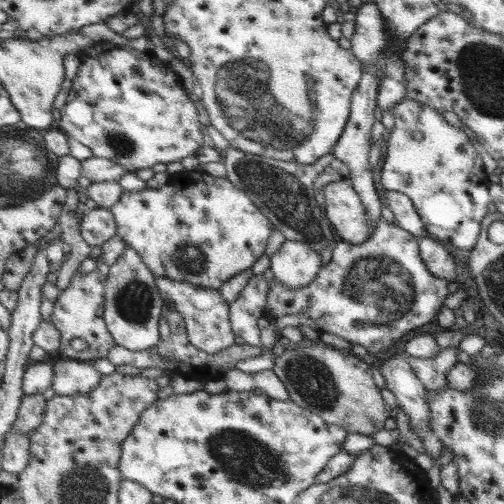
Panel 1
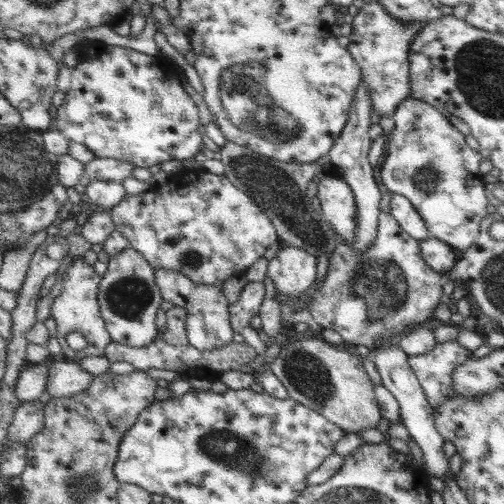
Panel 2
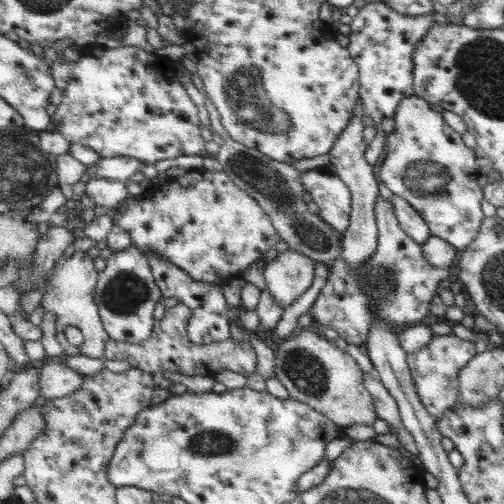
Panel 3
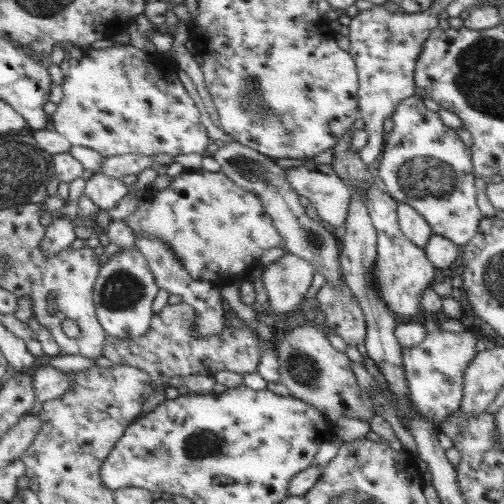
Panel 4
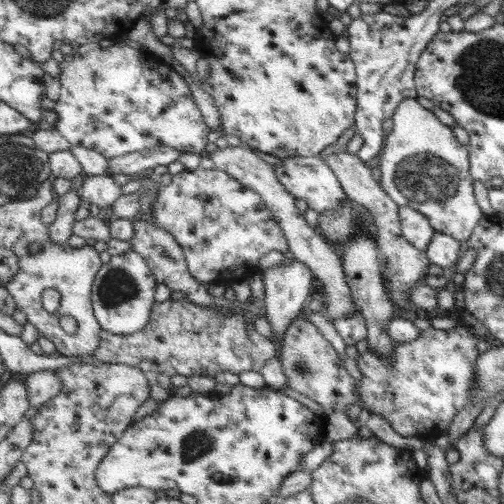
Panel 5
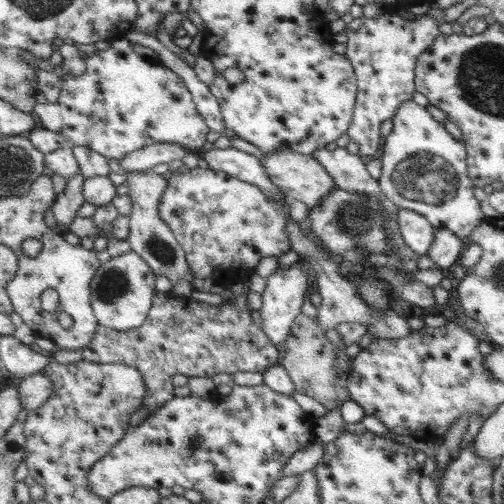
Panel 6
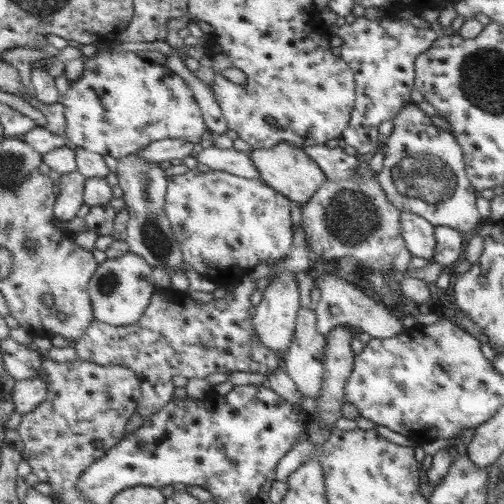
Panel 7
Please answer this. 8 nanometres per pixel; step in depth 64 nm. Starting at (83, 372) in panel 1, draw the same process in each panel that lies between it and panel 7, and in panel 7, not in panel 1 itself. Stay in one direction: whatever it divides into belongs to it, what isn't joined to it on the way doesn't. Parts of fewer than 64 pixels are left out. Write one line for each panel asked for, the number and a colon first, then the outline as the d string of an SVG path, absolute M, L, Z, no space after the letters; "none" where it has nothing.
2: M65 360L65 362L49 362L49 390L47 394L51 398L73 398L75 394L83 394L85 390L89 390L95 382L95 376L85 370L81 364L73 362L73 360Z
3: M45 362L41 364L41 370L41 396L45 400L73 396L85 384L85 376L63 362Z
4: M39 366L33 370L35 378L35 390L37 390L37 400L41 404L49 400L63 398L69 390L73 390L73 374L67 374L55 366Z
5: M53 370L27 374L25 382L29 388L29 400L35 408L41 408L47 402L51 402L53 398L57 398L61 394L61 386L63 386L63 380Z
6: M33 374L27 376L25 380L21 380L21 384L17 386L21 392L21 402L25 406L25 410L35 412L41 410L41 406L45 406L45 402L49 402L49 398L53 398L53 378L41 374Z
7: M41 376L15 382L13 400L15 400L17 412L21 416L37 410L43 402L47 402L47 398L49 398L49 390L47 390L47 384Z

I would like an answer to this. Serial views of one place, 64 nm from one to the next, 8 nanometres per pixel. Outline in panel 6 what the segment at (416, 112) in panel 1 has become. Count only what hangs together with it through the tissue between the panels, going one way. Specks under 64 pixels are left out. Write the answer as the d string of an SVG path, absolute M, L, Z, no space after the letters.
M409 100L405 102L397 116L393 118L393 132L387 136L385 148L383 148L383 156L381 156L381 166L383 166L383 174L377 180L381 184L381 190L385 192L385 196L389 200L393 200L399 210L407 208L407 210L415 210L419 214L423 214L425 218L429 218L433 222L433 226L439 230L451 230L457 238L469 238L469 234L481 224L481 212L479 212L479 204L473 196L471 190L471 180L469 180L469 172L465 172L465 144L459 144L455 138L451 138L443 124L439 124L429 112L427 108L419 106L417 102Z

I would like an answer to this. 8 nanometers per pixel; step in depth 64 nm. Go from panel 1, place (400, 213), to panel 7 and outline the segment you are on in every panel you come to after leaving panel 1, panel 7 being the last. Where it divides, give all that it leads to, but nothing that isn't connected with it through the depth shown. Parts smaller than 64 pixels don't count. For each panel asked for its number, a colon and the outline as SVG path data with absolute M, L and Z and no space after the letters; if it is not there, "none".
2: M391 194L391 214L399 220L399 224L411 234L415 236L419 242L427 240L431 236L431 230L425 222L425 218L417 212L417 208L413 206L413 202L401 194Z
3: M393 196L391 202L393 202L393 206L395 206L397 218L399 218L401 226L405 228L405 232L407 232L409 236L413 236L417 244L421 244L421 246L427 244L429 238L433 236L429 222L415 210L415 206L413 206L409 200Z
4: M399 202L399 218L401 218L401 230L405 230L405 234L413 240L413 244L425 250L429 240L435 236L427 218L407 202Z
5: M401 206L401 222L403 234L405 238L409 238L409 244L413 244L419 252L427 252L433 236L437 234L429 218L411 206Z
6: M399 210L399 228L405 238L405 244L419 256L429 256L431 246L435 244L437 228L429 218L415 210Z
7: M403 212L401 224L403 224L405 244L409 252L413 252L413 256L419 256L421 260L435 262L435 256L437 256L435 228L437 226L415 212Z

